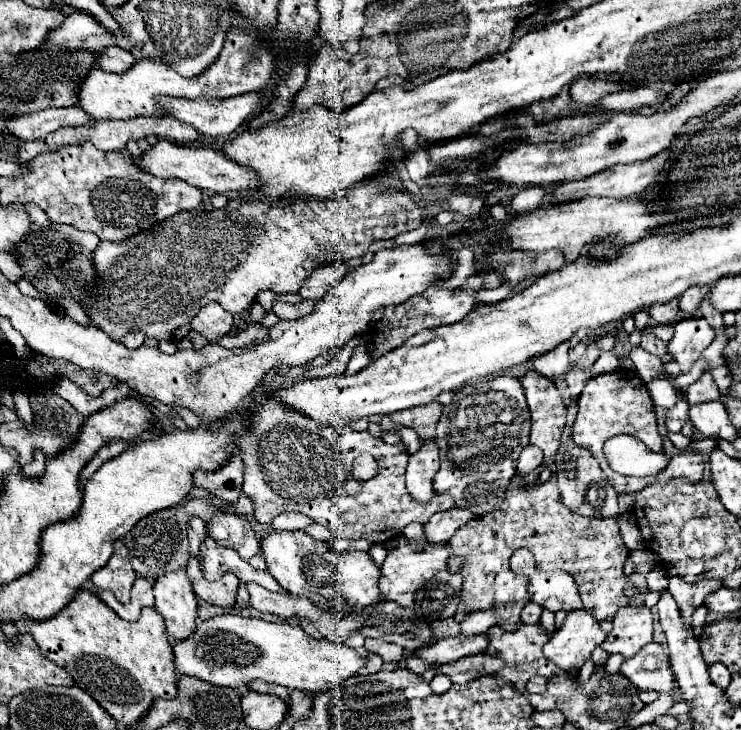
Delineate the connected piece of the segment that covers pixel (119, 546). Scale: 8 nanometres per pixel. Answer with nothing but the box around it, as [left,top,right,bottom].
[91,540,137,604]

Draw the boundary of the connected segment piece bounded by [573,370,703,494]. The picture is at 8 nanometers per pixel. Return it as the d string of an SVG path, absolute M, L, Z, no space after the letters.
M617 370L617 372L609 372L609 374L599 374L595 378L591 378L581 396L577 400L578 413L577 420L573 424L573 440L591 450L593 456L599 460L603 472L607 474L609 482L613 484L613 488L617 492L625 492L625 494L633 494L633 492L639 492L643 490L645 486L649 484L657 484L657 482L667 482L675 476L687 476L685 472L685 462L691 464L689 466L689 476L687 480L697 484L701 482L703 478L703 456L699 452L681 452L679 456L671 458L669 462L669 468L665 470L663 476L657 476L657 478L633 478L633 476L623 476L623 474L617 474L611 470L611 466L607 464L605 456L603 456L603 442L617 436L617 434L629 434L629 436L635 436L635 438L641 438L641 442L651 448L653 452L661 452L663 446L661 446L661 436L657 432L657 424L655 424L655 412L653 412L653 402L651 402L651 396L647 392L647 386L645 382L635 374L635 372L625 372L625 370Z

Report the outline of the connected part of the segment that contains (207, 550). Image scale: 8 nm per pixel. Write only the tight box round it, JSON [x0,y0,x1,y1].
[197,538,283,592]

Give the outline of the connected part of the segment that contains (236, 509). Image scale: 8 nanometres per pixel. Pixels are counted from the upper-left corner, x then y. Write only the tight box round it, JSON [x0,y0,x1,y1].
[227,494,253,516]

